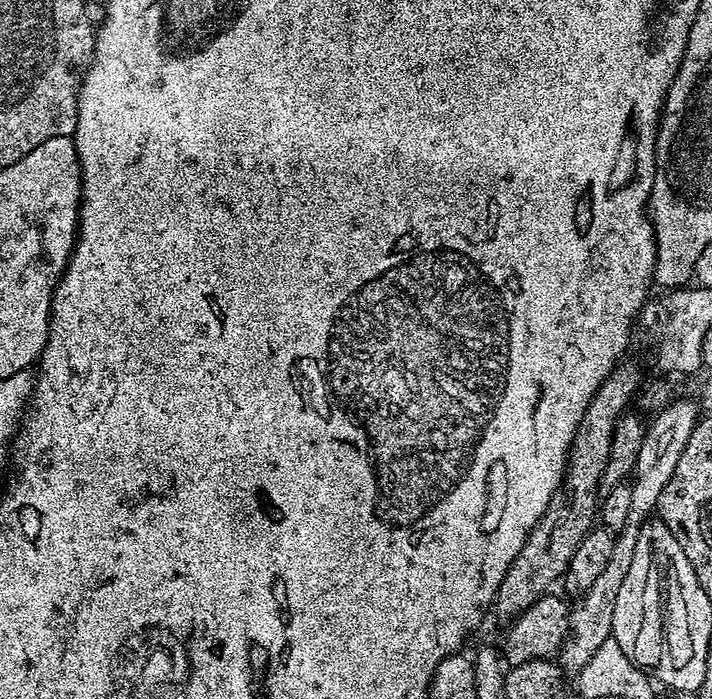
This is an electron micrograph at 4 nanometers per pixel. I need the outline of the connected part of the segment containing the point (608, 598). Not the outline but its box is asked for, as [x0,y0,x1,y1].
[558,521,642,674]

